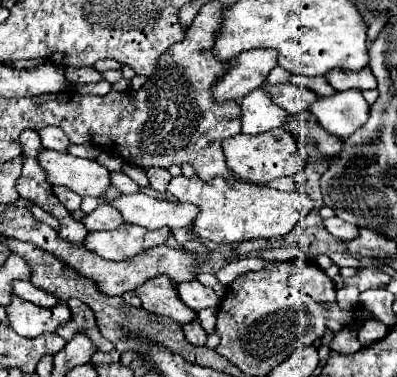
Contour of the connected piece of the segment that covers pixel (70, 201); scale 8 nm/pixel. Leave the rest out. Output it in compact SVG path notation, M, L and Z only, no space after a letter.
M53 186L53 194L63 202L63 206L69 212L75 212L81 208L81 196L77 196L73 190L69 190L65 186Z

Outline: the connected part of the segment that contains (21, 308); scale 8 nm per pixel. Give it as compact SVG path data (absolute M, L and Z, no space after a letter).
M13 296L7 306L7 316L11 320L11 328L25 338L37 338L41 334L53 334L59 326L71 320L71 310L65 304L57 304L53 308L41 308L31 302L25 302Z

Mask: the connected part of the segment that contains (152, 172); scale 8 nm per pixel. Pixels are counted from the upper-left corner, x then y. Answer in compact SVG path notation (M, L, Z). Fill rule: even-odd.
M151 166L147 170L147 178L149 179L149 186L155 190L155 192L166 192L167 185L170 182L172 176L165 168Z

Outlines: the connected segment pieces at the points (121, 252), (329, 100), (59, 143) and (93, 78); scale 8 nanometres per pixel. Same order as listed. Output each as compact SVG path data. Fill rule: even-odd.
M125 224L117 230L103 230L103 232L89 232L85 236L85 246L93 250L95 254L107 258L107 260L129 260L135 258L143 252L147 252L153 246L165 244L169 238L171 230L161 228L161 230L147 230L141 226Z
M345 90L333 96L321 98L321 104L313 104L313 116L319 124L337 138L349 138L369 118L369 104L361 90Z
M49 126L49 128L43 128L39 130L39 136L41 136L41 142L47 150L57 150L57 152L67 152L69 148L69 138L65 136L65 132L61 128L55 128L55 126Z
M67 68L65 76L73 84L89 84L89 82L99 82L103 80L103 74L97 72L95 68Z

